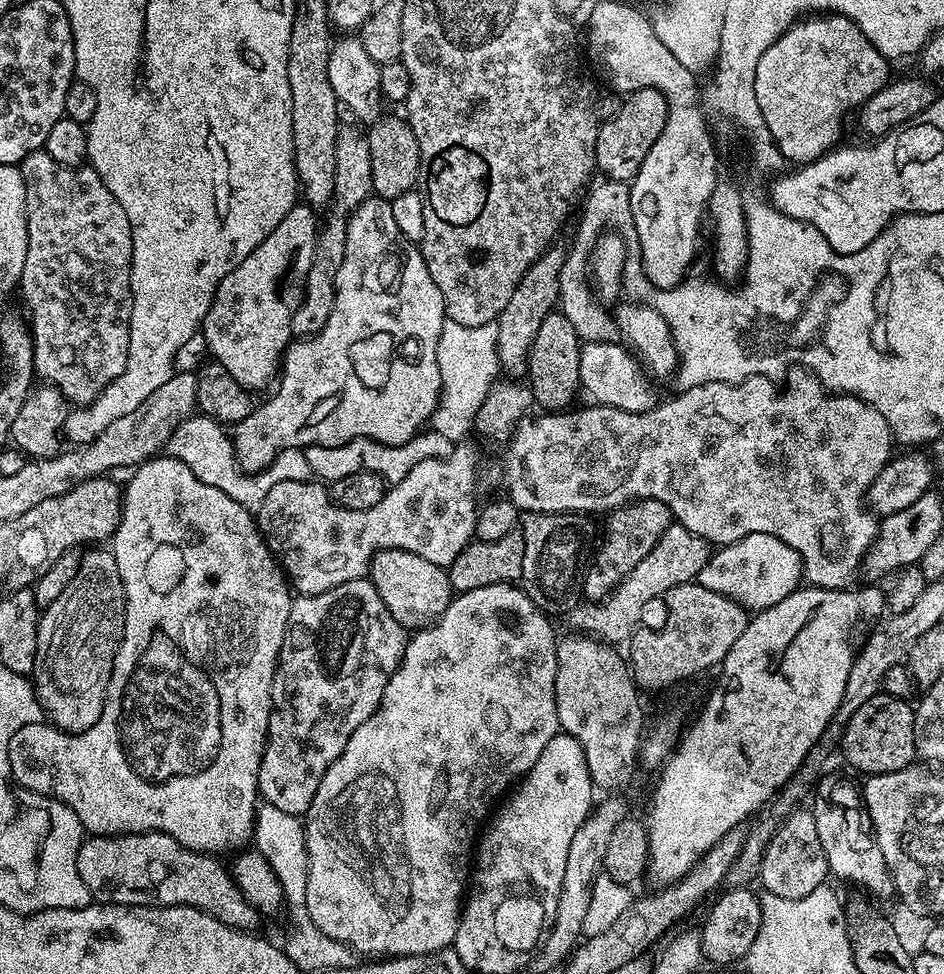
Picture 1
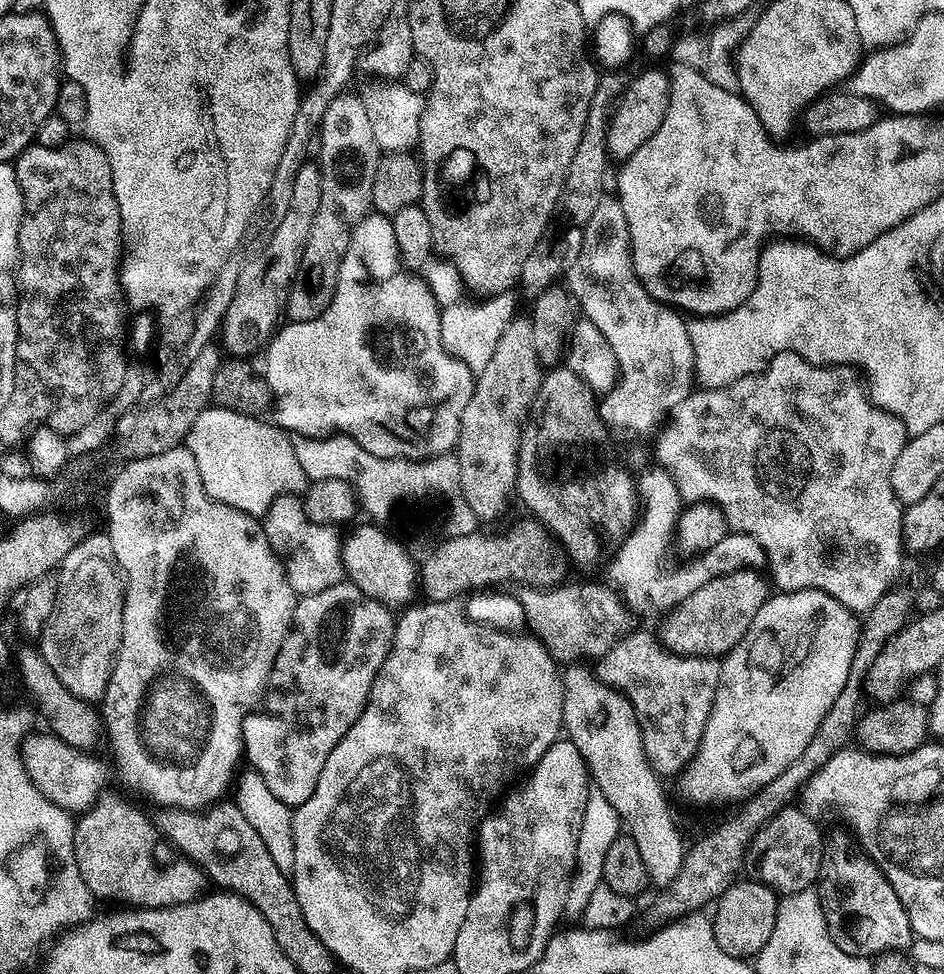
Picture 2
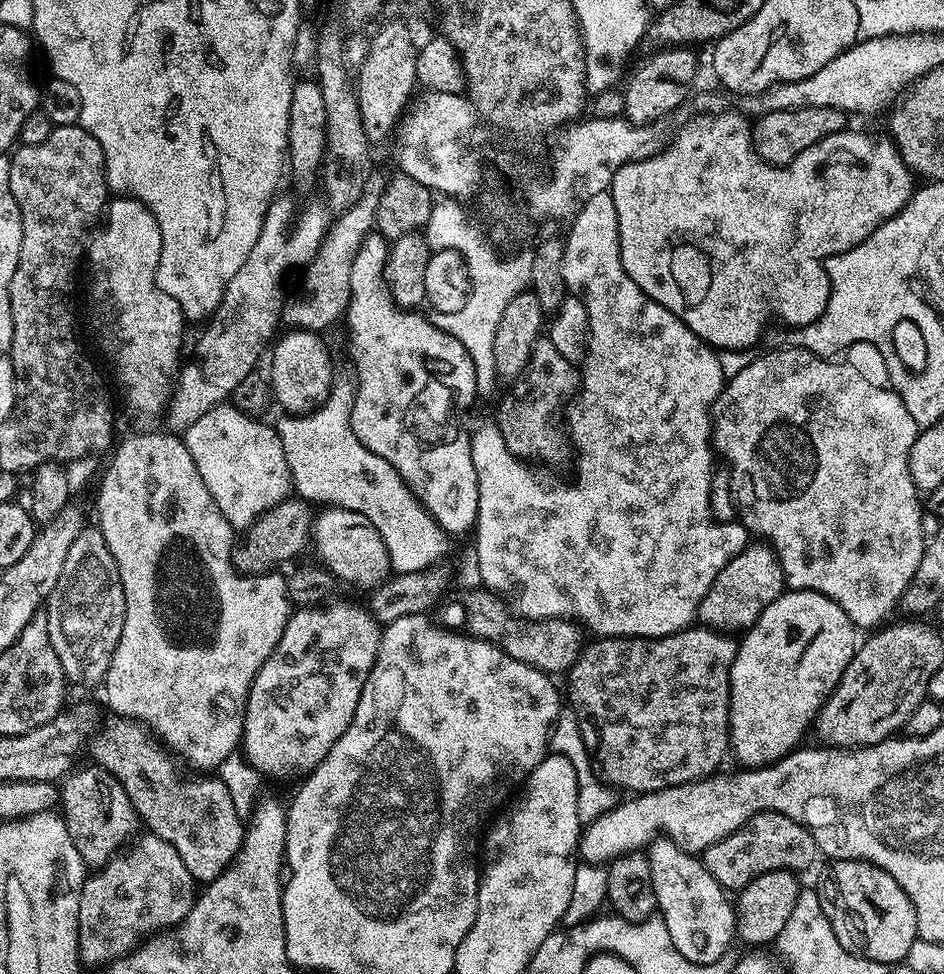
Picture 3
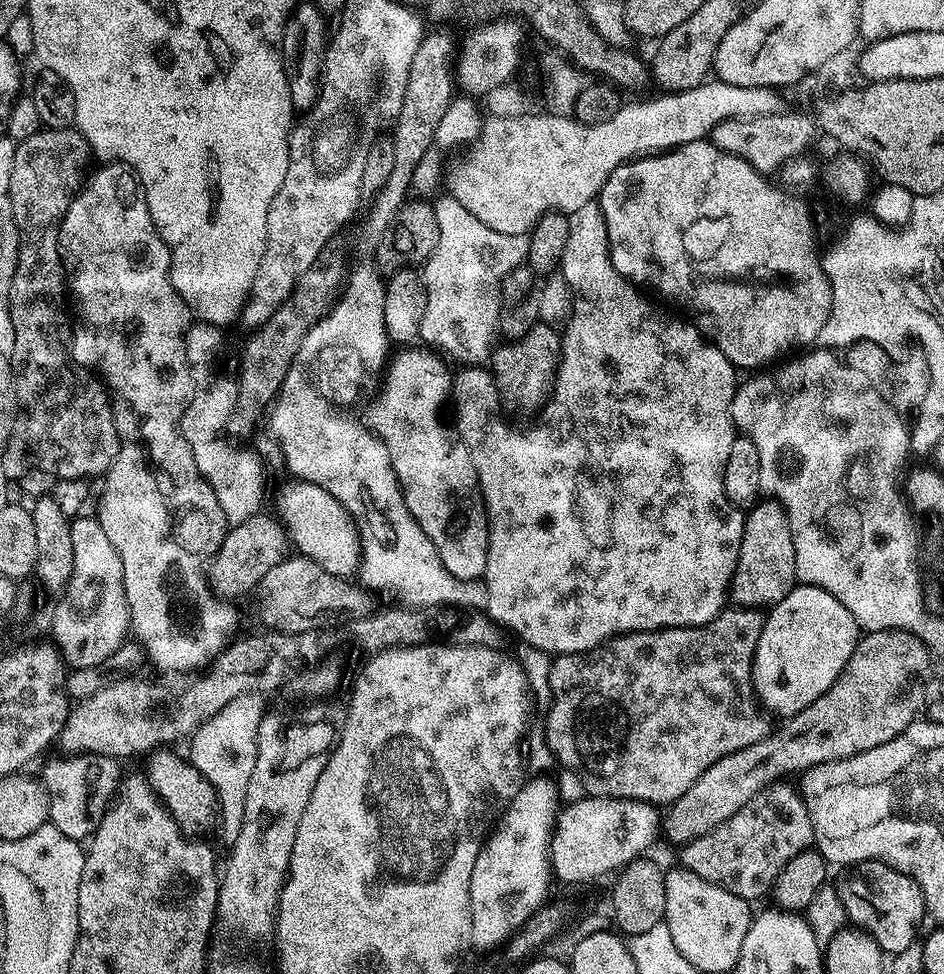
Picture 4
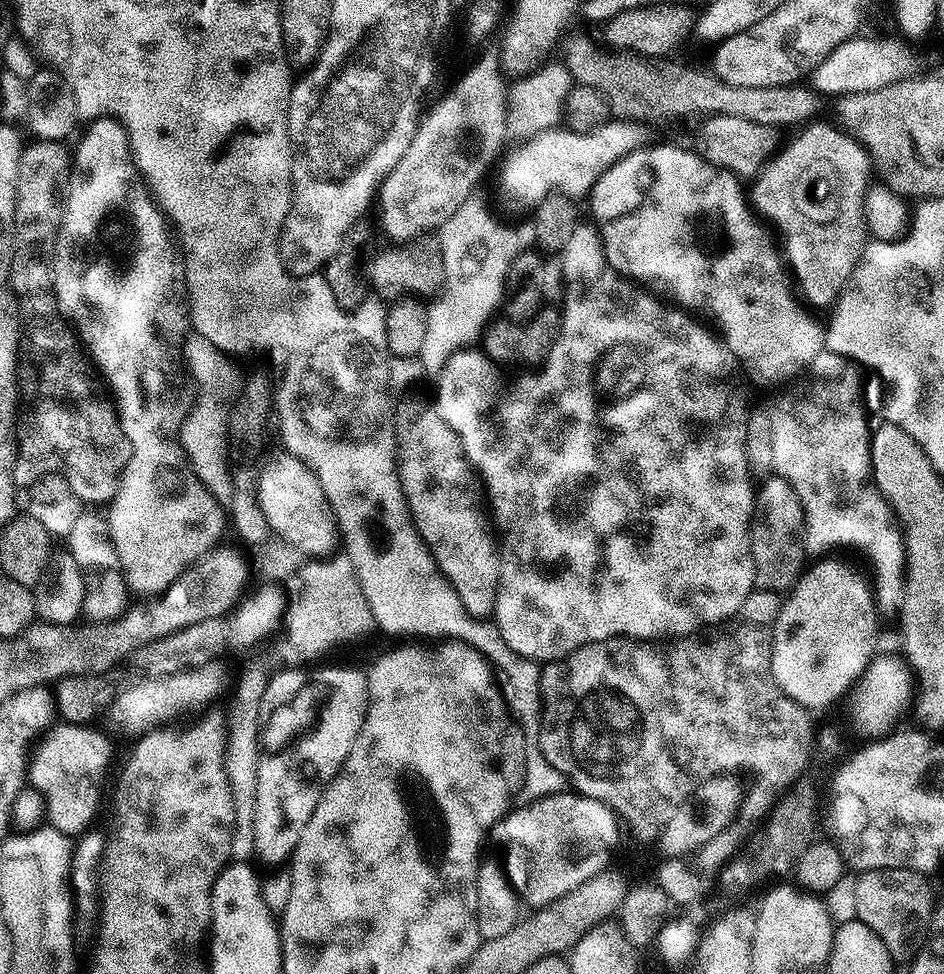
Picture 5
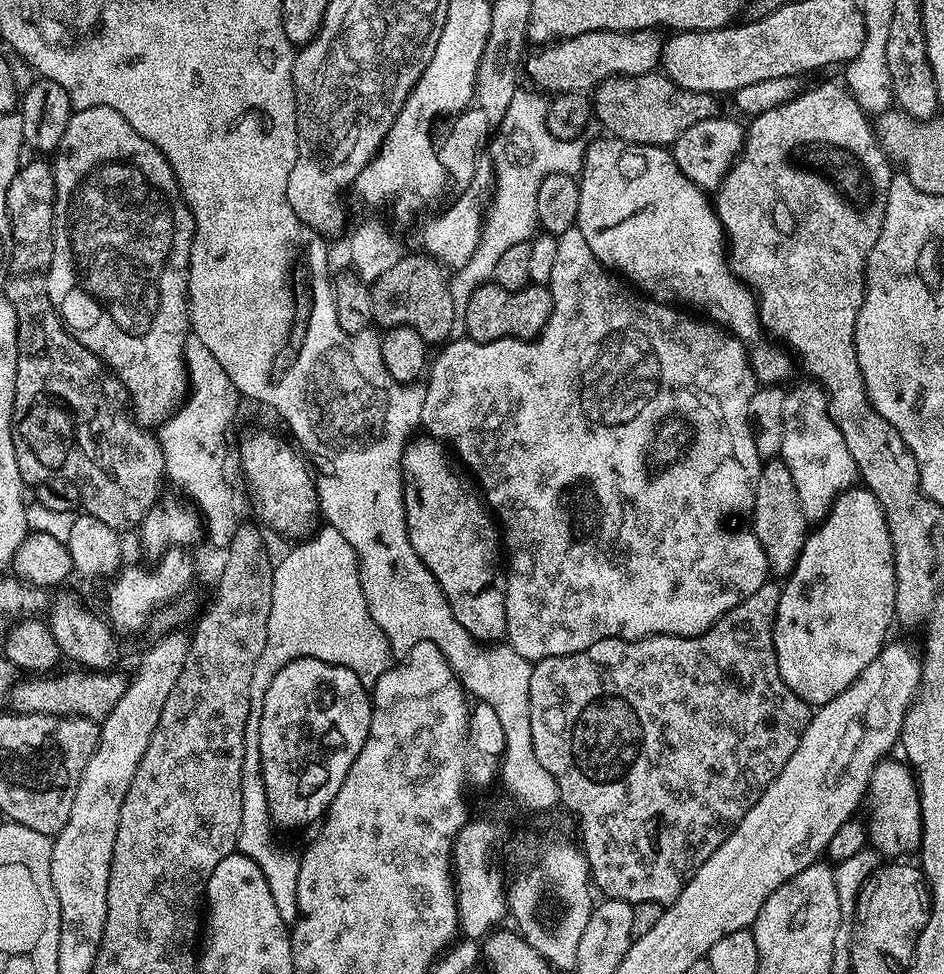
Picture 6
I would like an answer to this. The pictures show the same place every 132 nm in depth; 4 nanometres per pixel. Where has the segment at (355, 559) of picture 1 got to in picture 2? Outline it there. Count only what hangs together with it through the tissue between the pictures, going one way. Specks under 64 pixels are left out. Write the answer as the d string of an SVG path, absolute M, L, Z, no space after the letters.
M285 494L276 499L262 518L264 533L276 557L284 564L290 586L297 597L330 590L330 586L345 579L344 563L340 557L342 536L335 527L310 522L304 513L304 502L299 495Z

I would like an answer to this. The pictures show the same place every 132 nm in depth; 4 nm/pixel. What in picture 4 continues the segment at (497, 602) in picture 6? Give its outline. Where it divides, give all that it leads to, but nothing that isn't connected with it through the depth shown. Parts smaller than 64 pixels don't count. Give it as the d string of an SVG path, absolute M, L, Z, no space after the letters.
M416 350L397 351L400 352L394 356L397 364L393 363L387 369L386 379L379 389L380 397L376 400L374 431L383 440L390 454L392 469L400 480L400 489L404 492L404 501L414 522L418 522L426 538L434 542L434 550L438 550L442 566L446 566L454 578L465 582L479 581L486 570L488 558L488 511L484 508L484 495L480 492L470 450L460 441L455 430L449 425L447 428L440 421L440 407L446 404L452 391L453 373L448 372L447 366L443 364L445 361L435 351L412 351Z

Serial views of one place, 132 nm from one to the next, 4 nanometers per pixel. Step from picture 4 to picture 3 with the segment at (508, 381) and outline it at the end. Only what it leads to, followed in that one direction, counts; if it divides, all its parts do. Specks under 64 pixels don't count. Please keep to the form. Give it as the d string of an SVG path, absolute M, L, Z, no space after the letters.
M541 338L534 342L528 365L513 380L516 381L501 398L494 416L506 446L521 460L531 461L532 456L554 459L563 450L564 444L566 448L566 408L562 401L565 399L564 392L573 393L580 383L577 365L562 358L554 342Z

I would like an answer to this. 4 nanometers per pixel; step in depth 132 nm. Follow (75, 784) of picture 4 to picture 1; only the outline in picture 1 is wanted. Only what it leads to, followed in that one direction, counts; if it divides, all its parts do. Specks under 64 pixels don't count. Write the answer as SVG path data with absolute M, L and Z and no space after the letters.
M126 832L119 836L89 835L78 850L78 874L93 901L137 904L147 908L190 906L218 918L228 928L256 930L262 917L242 894L223 859L191 852L165 832Z

